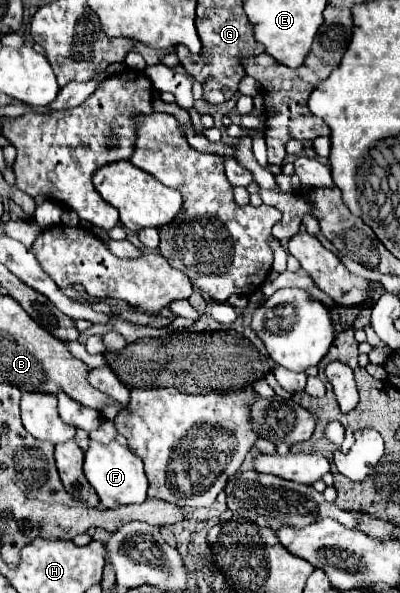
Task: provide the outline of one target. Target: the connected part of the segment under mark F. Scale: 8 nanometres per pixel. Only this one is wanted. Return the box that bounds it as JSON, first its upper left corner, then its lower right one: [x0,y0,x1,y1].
[84,441,148,509]

